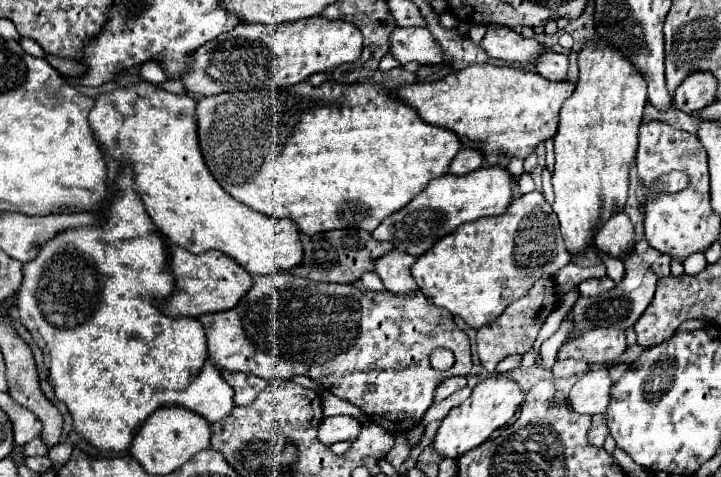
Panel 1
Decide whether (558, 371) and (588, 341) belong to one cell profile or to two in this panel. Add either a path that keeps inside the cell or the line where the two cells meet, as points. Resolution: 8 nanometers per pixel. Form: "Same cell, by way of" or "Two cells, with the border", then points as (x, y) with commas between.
Two cells, with the border (556, 361), (565, 361), (568, 359), (575, 359), (580, 361), (584, 360), (588, 363), (592, 363), (593, 366)

